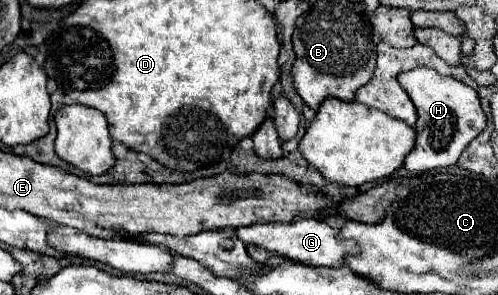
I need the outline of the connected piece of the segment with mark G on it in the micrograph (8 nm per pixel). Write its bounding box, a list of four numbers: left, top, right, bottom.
[237,219,359,267]

